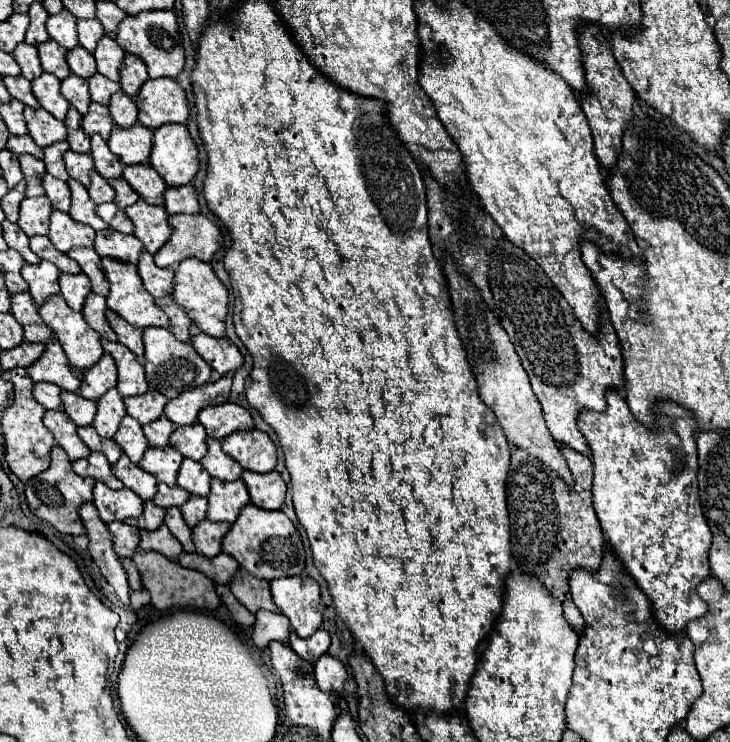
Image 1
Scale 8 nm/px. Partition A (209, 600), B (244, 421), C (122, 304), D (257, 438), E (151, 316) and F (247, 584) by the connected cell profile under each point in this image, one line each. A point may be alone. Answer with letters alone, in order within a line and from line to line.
A
B
C E
D
F

